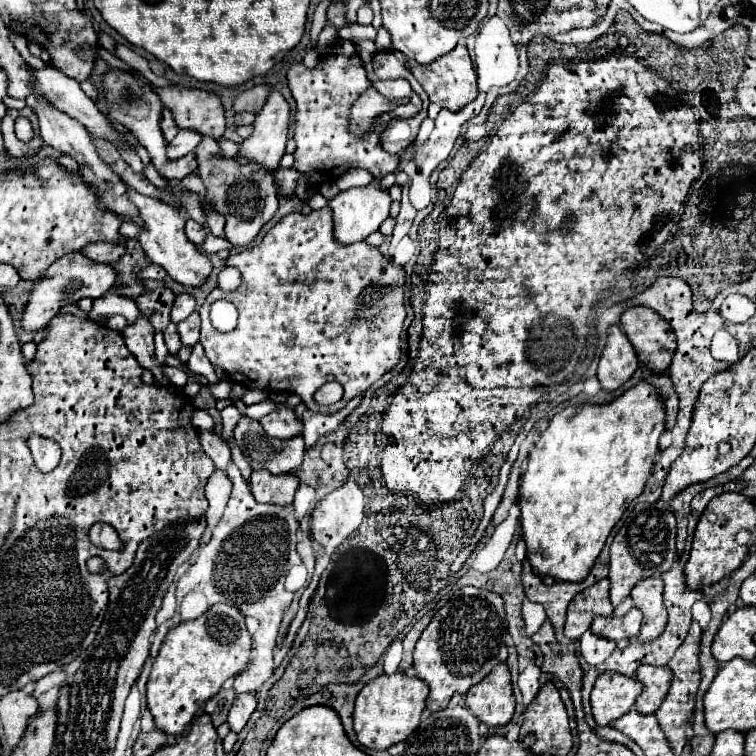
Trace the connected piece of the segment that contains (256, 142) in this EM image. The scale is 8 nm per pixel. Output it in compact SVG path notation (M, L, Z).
M271 91L253 123L253 133L239 147L243 161L257 161L269 171L279 167L289 131L289 103L279 91Z

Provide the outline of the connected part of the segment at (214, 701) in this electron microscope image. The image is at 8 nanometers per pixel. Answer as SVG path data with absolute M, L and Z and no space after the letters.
M229 679L229 681L225 683L225 687L221 689L221 693L217 693L217 697L211 697L211 699L207 701L205 711L211 715L215 727L219 727L221 723L225 723L227 713L229 713L229 707L233 705L233 699L235 699L233 679Z

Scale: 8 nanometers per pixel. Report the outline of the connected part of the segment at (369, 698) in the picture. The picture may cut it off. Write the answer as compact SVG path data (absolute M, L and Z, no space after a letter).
M405 673L395 675L379 675L363 685L355 701L355 733L363 747L369 749L389 749L391 745L407 739L417 727L421 713L425 709L425 701L429 695L429 687L419 677L409 677Z

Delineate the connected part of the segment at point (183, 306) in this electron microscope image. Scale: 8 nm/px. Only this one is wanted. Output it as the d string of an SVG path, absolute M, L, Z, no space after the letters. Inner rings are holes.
M181 293L175 297L173 309L171 309L171 321L179 323L179 321L187 319L193 311L195 311L195 297L189 293Z

